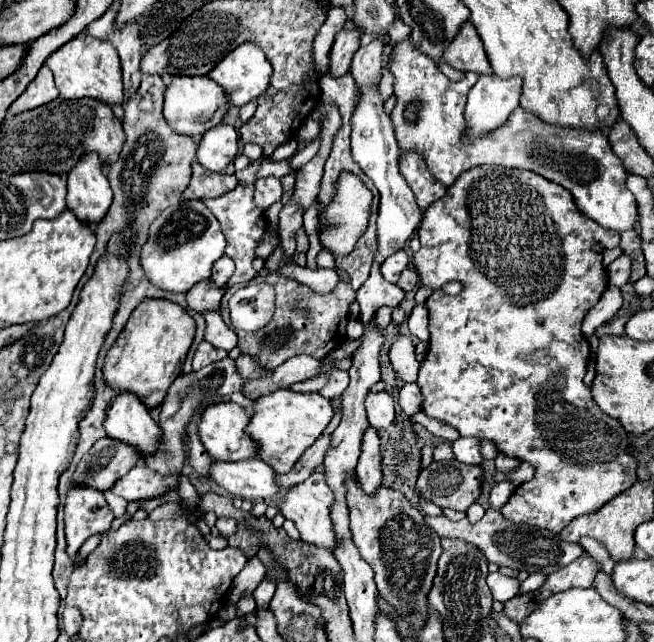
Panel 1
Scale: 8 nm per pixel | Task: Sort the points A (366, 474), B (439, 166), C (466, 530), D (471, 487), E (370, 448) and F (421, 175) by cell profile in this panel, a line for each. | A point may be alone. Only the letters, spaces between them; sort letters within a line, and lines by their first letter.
A E
B
C
D
F

